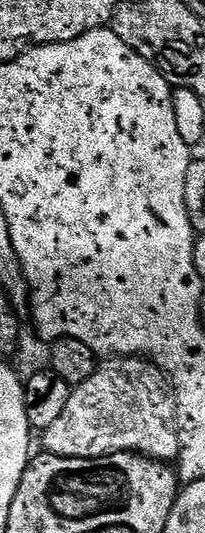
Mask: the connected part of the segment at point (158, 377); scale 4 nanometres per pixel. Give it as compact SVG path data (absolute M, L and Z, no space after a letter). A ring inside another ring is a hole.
M113 356L102 361L90 379L72 387L67 408L59 420L40 435L44 453L68 458L102 458L105 454L141 454L158 462L176 459L179 452L177 399L167 375L156 362L145 356Z

